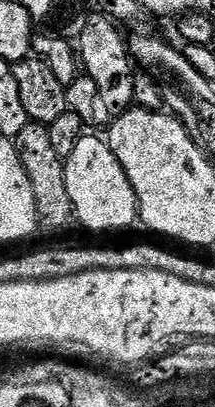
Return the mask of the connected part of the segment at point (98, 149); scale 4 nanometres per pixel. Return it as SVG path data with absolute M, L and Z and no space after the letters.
M84 133L77 141L77 149L65 161L65 189L69 189L69 201L74 218L79 219L91 231L123 231L139 219L139 202L133 185L121 169L121 161L111 152L110 142L106 138L98 139L91 133Z

